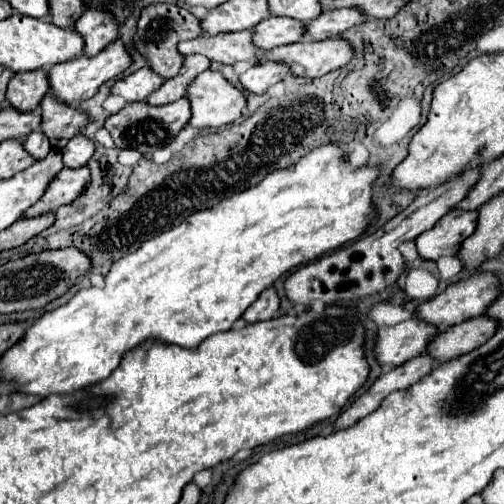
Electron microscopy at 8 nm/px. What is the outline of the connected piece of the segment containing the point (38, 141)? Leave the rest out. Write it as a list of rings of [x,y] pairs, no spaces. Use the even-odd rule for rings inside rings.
[[[42,131],[30,133],[30,137],[26,137],[26,141],[22,143],[26,145],[26,151],[34,157],[34,159],[44,159],[46,153],[50,151],[50,141],[46,139],[46,135]]]

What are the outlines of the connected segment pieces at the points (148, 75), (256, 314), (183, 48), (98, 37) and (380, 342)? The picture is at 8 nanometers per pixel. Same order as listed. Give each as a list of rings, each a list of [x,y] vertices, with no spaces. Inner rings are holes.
[[[142,67],[122,79],[118,79],[112,87],[112,93],[122,95],[126,101],[146,101],[150,93],[154,93],[160,85],[164,83],[164,79],[154,73],[150,67]]]
[[[274,287],[270,289],[264,289],[258,299],[246,309],[246,313],[242,315],[242,321],[244,323],[260,323],[260,321],[268,321],[274,317],[274,313],[278,311],[278,305],[280,305],[280,299],[274,291]]]
[[[236,31],[236,33],[222,33],[222,35],[204,35],[192,41],[182,41],[178,51],[184,55],[200,53],[212,61],[234,65],[238,61],[258,61],[258,47],[254,45],[254,31]]]
[[[86,9],[86,13],[74,23],[74,29],[82,33],[86,49],[84,55],[94,55],[108,47],[112,41],[118,39],[120,23],[114,13],[106,9]]]
[[[408,319],[392,327],[378,327],[376,339],[374,339],[374,357],[376,361],[384,365],[402,365],[412,357],[418,357],[424,349],[430,337],[434,337],[438,329],[424,325],[418,319]]]

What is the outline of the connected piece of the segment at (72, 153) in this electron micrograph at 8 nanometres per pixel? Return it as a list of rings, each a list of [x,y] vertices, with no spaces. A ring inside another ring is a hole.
[[[78,133],[74,135],[68,145],[62,149],[62,159],[66,167],[84,167],[88,163],[88,159],[94,155],[94,141],[88,139],[86,135]]]

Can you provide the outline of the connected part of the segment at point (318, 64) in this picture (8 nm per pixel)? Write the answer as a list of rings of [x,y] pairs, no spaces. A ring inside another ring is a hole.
[[[324,39],[324,41],[300,41],[284,47],[276,47],[260,57],[260,61],[272,59],[292,67],[294,75],[300,77],[322,77],[334,69],[350,63],[354,47],[346,39]]]

